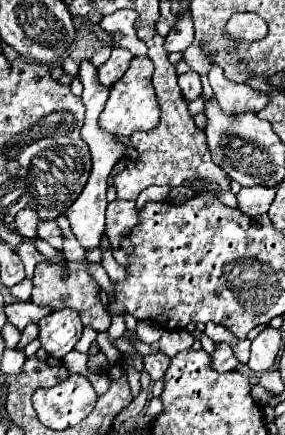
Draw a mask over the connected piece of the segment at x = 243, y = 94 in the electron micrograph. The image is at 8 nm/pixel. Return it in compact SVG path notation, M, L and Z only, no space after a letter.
M207 52L207 56L211 56L211 70L209 70L209 84L217 96L217 100L221 102L221 108L227 112L245 112L245 110L253 110L253 108L265 108L269 104L269 94L267 92L259 92L253 90L247 84L233 84L225 78L223 70L213 62L213 54L215 52Z

